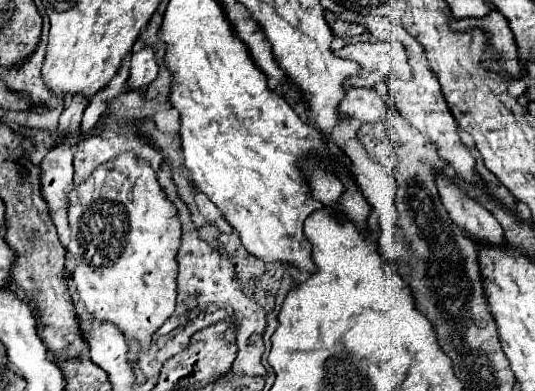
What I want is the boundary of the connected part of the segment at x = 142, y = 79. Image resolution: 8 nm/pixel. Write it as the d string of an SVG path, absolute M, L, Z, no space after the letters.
M142 49L140 53L132 55L130 61L130 77L128 89L130 91L144 91L158 75L158 63L152 49Z

